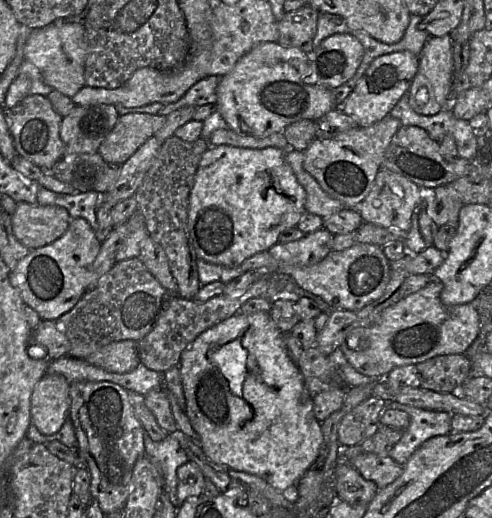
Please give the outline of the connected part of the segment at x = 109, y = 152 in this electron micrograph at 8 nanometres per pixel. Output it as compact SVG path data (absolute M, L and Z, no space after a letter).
M145 113L119 116L113 129L99 146L98 152L107 164L122 165L164 126L165 121L166 116Z

